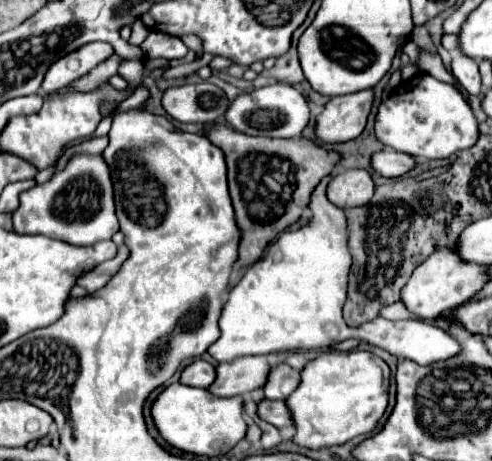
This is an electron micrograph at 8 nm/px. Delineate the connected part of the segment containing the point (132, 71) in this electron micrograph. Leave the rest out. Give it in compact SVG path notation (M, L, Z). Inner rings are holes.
M126 60L119 69L118 74L129 83L129 85L139 85L143 75L143 61L142 60Z

